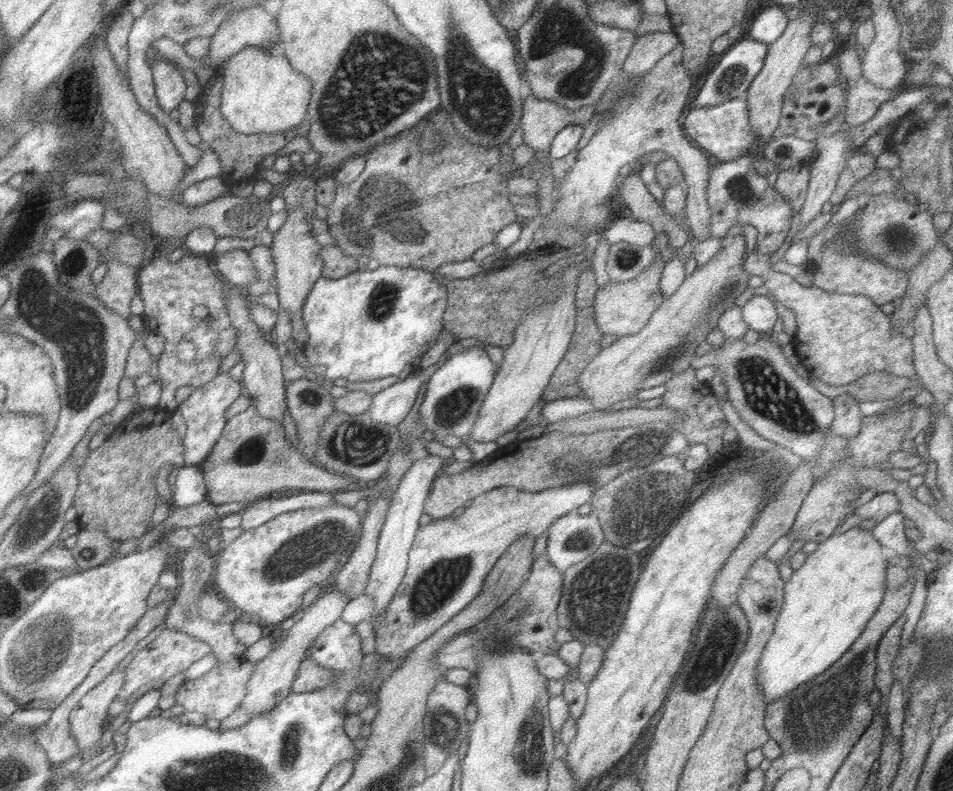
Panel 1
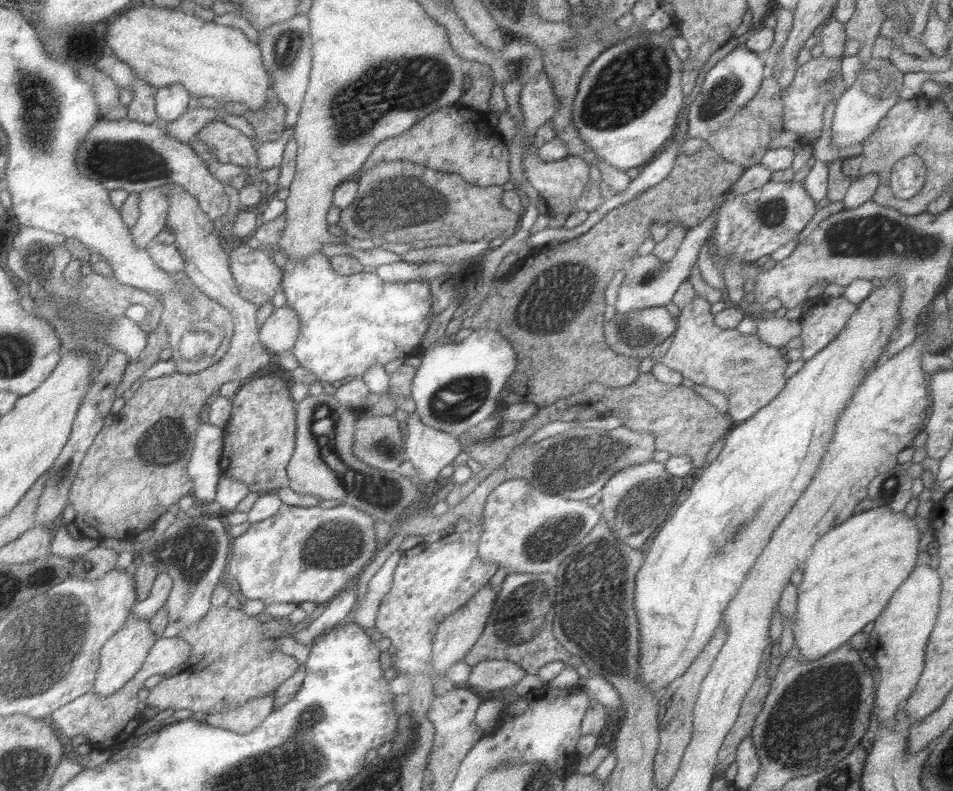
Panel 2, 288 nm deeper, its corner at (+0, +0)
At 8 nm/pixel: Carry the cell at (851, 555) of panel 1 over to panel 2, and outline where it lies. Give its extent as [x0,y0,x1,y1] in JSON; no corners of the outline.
[793,506,923,662]

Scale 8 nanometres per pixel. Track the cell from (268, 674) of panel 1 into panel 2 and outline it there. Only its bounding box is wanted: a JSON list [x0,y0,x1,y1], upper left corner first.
[207,692,275,734]

